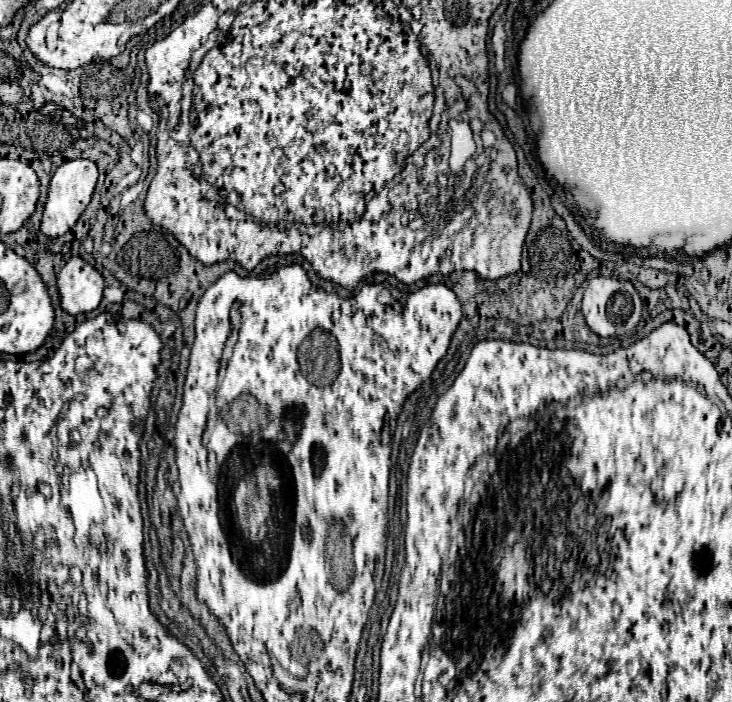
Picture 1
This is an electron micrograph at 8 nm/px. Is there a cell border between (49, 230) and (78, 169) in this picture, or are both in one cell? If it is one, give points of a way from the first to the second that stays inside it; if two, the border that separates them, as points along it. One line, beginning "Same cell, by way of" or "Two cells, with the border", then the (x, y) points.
Same cell, by way of (65, 200)

